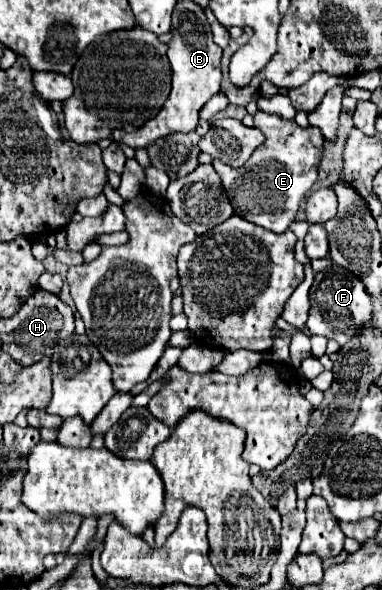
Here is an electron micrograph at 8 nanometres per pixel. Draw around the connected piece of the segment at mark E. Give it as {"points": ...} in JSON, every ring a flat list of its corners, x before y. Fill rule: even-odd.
{"points":[[256,112,254,126,258,130,264,130,266,142,256,148,252,158,244,164,244,170,232,170,220,160,214,160,212,166,220,174,222,184,228,190,234,212,238,216,274,234,282,234,296,220,300,200,306,196,306,192,318,178,324,136,314,126,304,130,296,122,282,120,280,116,266,112]]}

